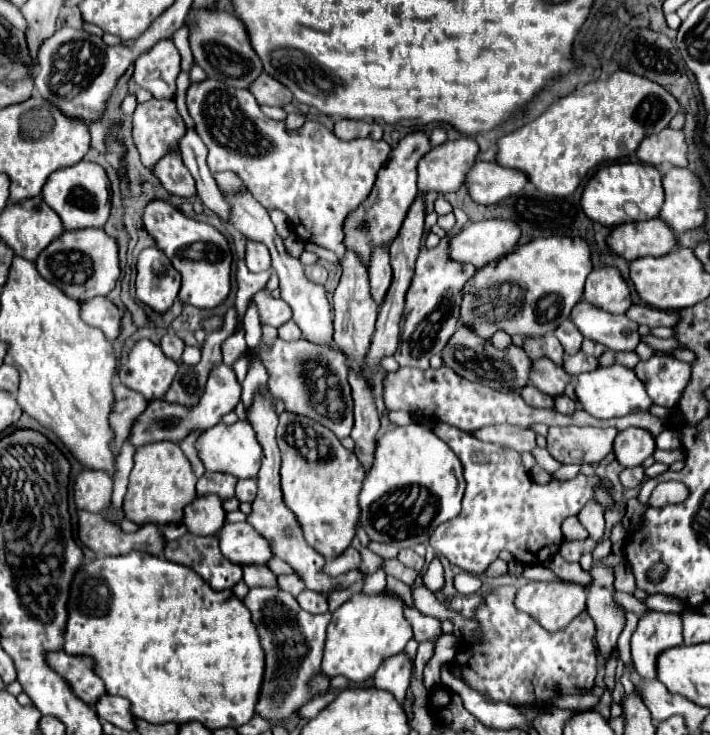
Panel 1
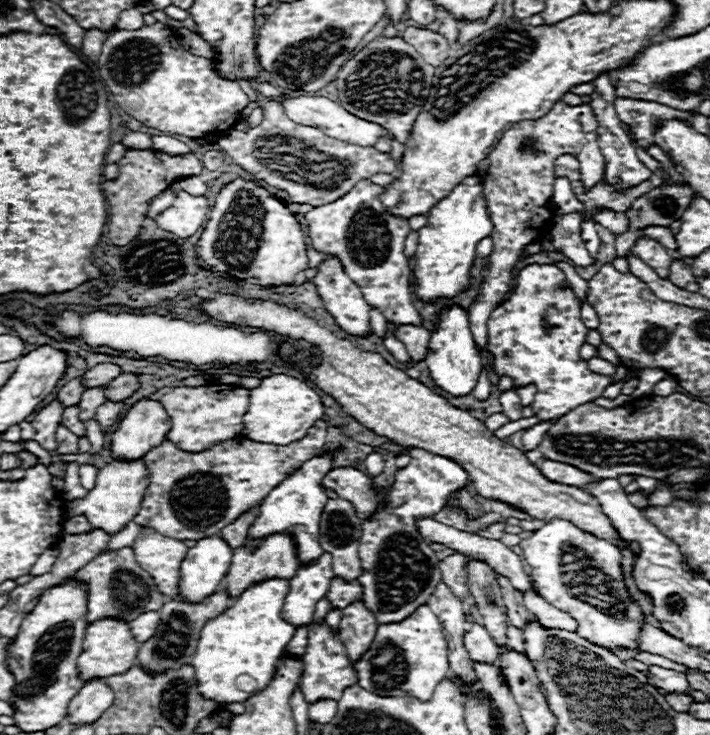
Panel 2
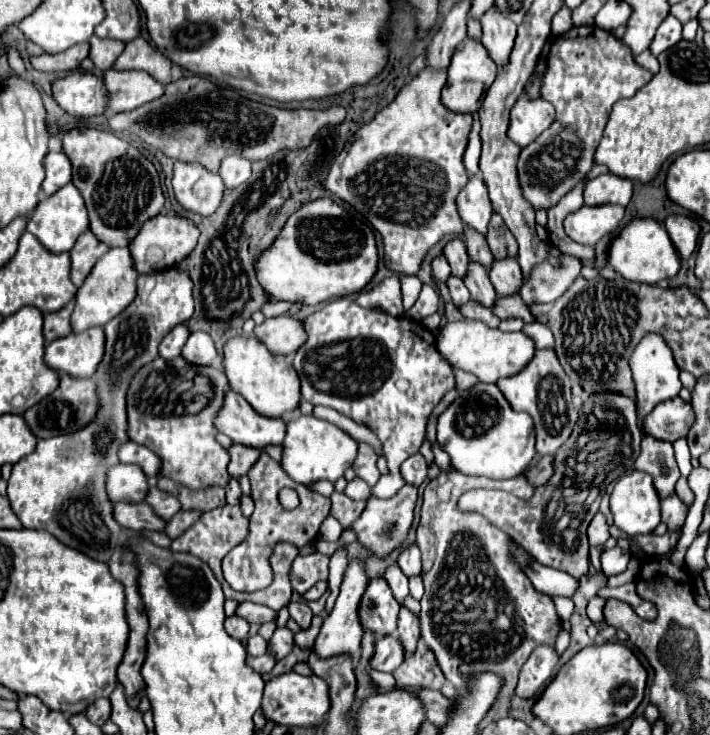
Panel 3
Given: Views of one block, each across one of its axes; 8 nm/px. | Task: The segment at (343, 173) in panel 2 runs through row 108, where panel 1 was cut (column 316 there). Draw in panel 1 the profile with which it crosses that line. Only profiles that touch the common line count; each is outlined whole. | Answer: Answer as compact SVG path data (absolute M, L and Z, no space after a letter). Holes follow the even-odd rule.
M312 264L312 266L304 266L304 274L308 280L316 282L316 284L324 284L328 278L328 270L322 264Z

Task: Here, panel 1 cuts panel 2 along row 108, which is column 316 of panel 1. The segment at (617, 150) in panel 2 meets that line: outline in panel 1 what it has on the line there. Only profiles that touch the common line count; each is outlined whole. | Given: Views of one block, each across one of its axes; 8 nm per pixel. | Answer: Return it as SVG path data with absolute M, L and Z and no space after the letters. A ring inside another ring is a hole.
M304 590L296 600L310 614L324 614L324 612L328 612L328 600L326 600L324 594L318 594L318 592L312 592L312 590Z

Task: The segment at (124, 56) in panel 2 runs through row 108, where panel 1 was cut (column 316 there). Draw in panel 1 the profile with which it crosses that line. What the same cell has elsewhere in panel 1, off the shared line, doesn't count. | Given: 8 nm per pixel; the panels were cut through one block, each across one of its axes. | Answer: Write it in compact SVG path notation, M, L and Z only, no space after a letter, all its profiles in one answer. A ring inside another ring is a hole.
M206 78L202 82L192 82L186 90L188 112L194 120L194 128L202 142L208 148L208 168L212 174L216 172L234 172L246 186L246 190L266 208L266 210L282 210L292 222L294 232L304 242L314 242L334 250L340 258L346 252L344 246L344 218L350 210L356 210L364 198L368 198L378 170L386 164L390 154L390 144L384 140L358 138L358 140L340 140L332 130L324 128L318 122L306 120L300 130L288 132L284 122L270 120L260 110L256 98L244 90L228 86L216 78Z

